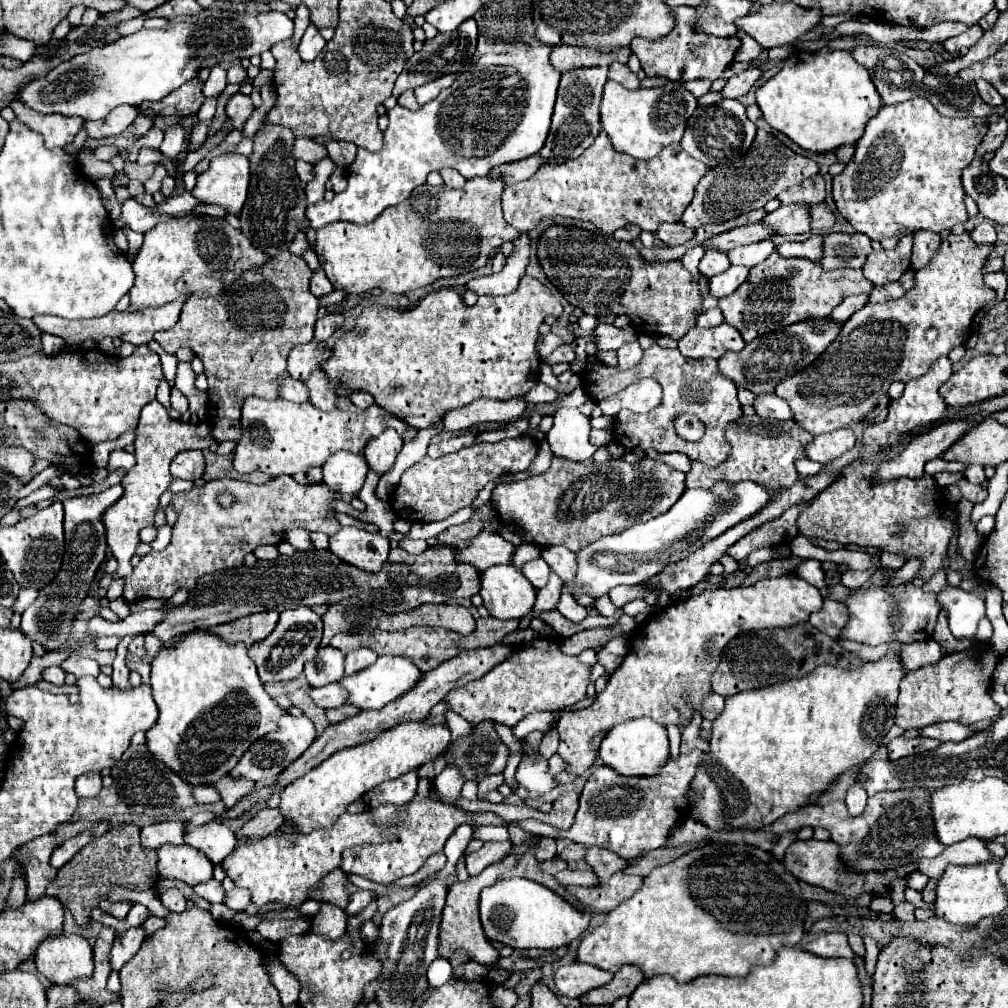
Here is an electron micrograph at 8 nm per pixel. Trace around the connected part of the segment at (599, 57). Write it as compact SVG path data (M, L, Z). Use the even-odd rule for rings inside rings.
M560 45L554 47L552 51L552 65L564 73L576 67L596 67L596 65L610 65L612 61L620 61L620 63L628 63L630 57L630 47L622 47L610 53L600 53L600 51L592 51L588 47L572 47L572 45Z

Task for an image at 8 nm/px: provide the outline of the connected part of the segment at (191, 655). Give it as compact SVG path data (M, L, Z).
M196 629L182 635L174 647L162 647L154 655L150 665L150 687L160 717L146 731L146 745L158 761L166 763L190 785L214 783L228 775L228 771L238 763L242 753L256 739L264 737L270 731L276 731L278 717L284 713L280 705L276 705L264 691L264 685L256 673L256 665L248 657L248 649L244 643L230 645L210 631Z

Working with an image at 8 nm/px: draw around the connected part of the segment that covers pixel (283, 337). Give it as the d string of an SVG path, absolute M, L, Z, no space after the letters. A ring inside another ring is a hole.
M282 251L270 257L268 263L244 271L232 285L228 285L220 295L190 295L182 307L180 321L168 329L158 331L154 341L170 355L176 349L188 347L204 363L204 375L208 377L208 407L214 417L210 417L212 435L216 441L238 441L240 439L240 407L246 397L262 395L268 399L278 399L278 379L286 373L286 357L290 349L298 343L310 343L314 337L314 323L318 315L318 299L310 293L312 269L306 261L290 251Z

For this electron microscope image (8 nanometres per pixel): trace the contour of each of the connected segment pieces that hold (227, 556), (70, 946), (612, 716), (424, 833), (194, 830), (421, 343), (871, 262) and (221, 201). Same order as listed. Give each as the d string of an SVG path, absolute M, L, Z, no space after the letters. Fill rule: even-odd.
M282 475L270 479L264 485L252 485L234 479L216 479L202 487L192 487L186 493L178 493L172 499L178 511L178 521L172 527L172 541L164 551L150 551L134 567L132 575L124 579L124 601L136 603L140 599L170 599L178 587L192 589L196 579L214 573L218 569L238 567L246 553L252 553L258 545L278 545L286 531L296 523L310 531L322 531L334 535L340 523L334 519L330 501L334 493L324 485L298 485L292 477ZM230 493L236 501L230 507L218 503L218 495Z
M78 933L44 939L34 953L34 961L38 971L58 985L72 985L78 977L90 977L94 969L92 947Z
M788 573L760 579L750 587L710 587L650 615L648 623L632 631L628 657L610 675L606 689L594 703L580 711L562 713L556 725L560 731L558 753L568 763L570 773L582 775L594 765L596 753L590 751L590 741L598 731L610 731L614 725L634 717L650 717L660 725L690 721L692 707L700 711L704 695L710 693L710 675L716 671L720 653L732 637L742 631L804 623L810 613L822 607L822 601L814 585Z
M414 795L412 801L408 801L404 805L382 803L378 807L370 807L368 811L370 811L374 823L378 823L378 825L388 823L390 827L396 827L396 837L386 839L384 843L378 843L378 845L366 843L364 847L352 847L352 849L344 851L340 867L346 873L362 875L362 877L366 877L366 879L370 879L378 885L392 885L400 877L416 873L430 855L444 849L444 843L448 841L448 837L462 823L470 823L470 825L504 825L504 827L510 825L510 821L504 821L496 813L490 813L490 811L470 813L470 811L464 811L460 807L454 807L454 805L448 805L448 803L430 799L430 797L420 797L420 795Z
M210 821L188 827L184 833L184 843L200 849L214 865L218 865L236 847L236 837L222 821Z
M524 275L516 291L508 295L482 295L476 305L468 307L456 289L440 289L428 293L412 309L392 309L388 305L370 305L356 317L356 327L346 331L334 345L330 359L324 361L324 371L336 383L340 397L354 391L366 391L374 401L416 429L432 427L448 409L460 409L474 399L524 397L540 379L540 357L536 351L538 327L548 315L564 313L560 301L536 279Z
M912 235L902 237L896 249L874 249L862 267L864 277L870 279L874 285L886 285L888 281L896 281L910 269L910 255Z
M224 153L210 159L204 173L198 175L192 195L202 203L216 203L238 215L250 183L250 159L240 153Z

